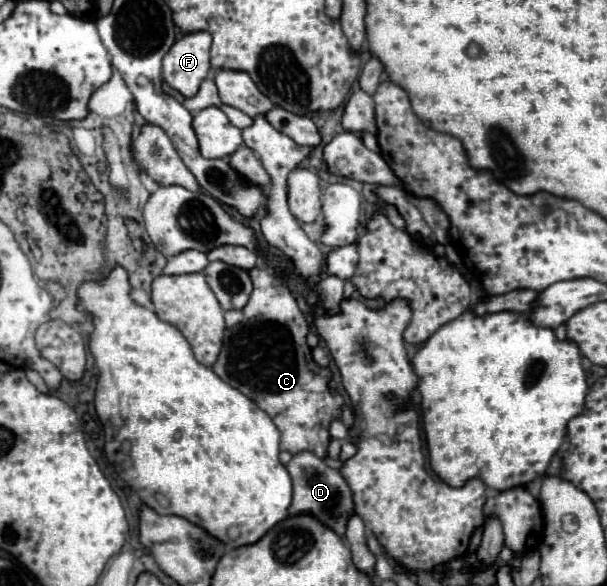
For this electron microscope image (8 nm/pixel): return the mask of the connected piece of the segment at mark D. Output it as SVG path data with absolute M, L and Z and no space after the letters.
M299 452L297 456L293 456L291 462L287 464L287 472L293 480L293 500L289 506L289 514L293 514L293 516L295 514L313 514L325 526L329 526L339 536L343 536L347 520L353 514L353 498L351 498L351 490L345 482L345 478L341 476L341 472L329 468L319 456L311 454L311 452L303 452L303 454Z

